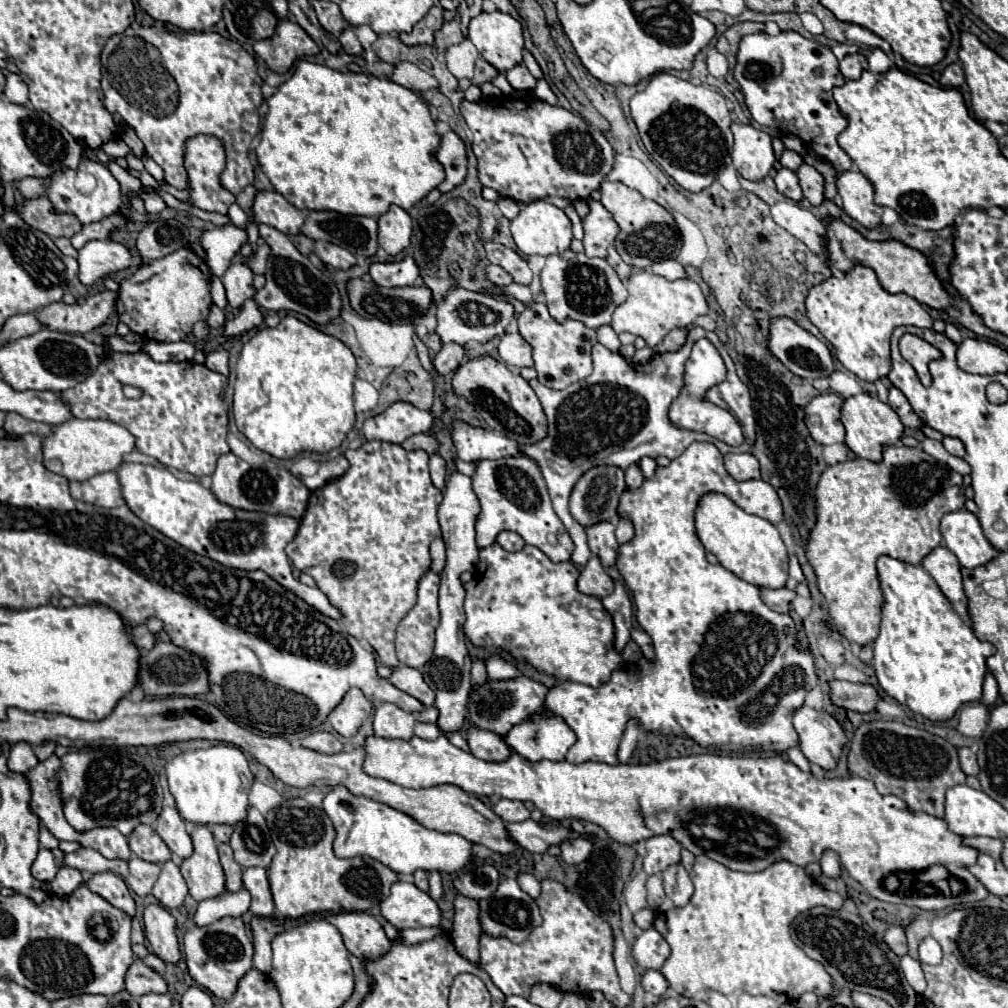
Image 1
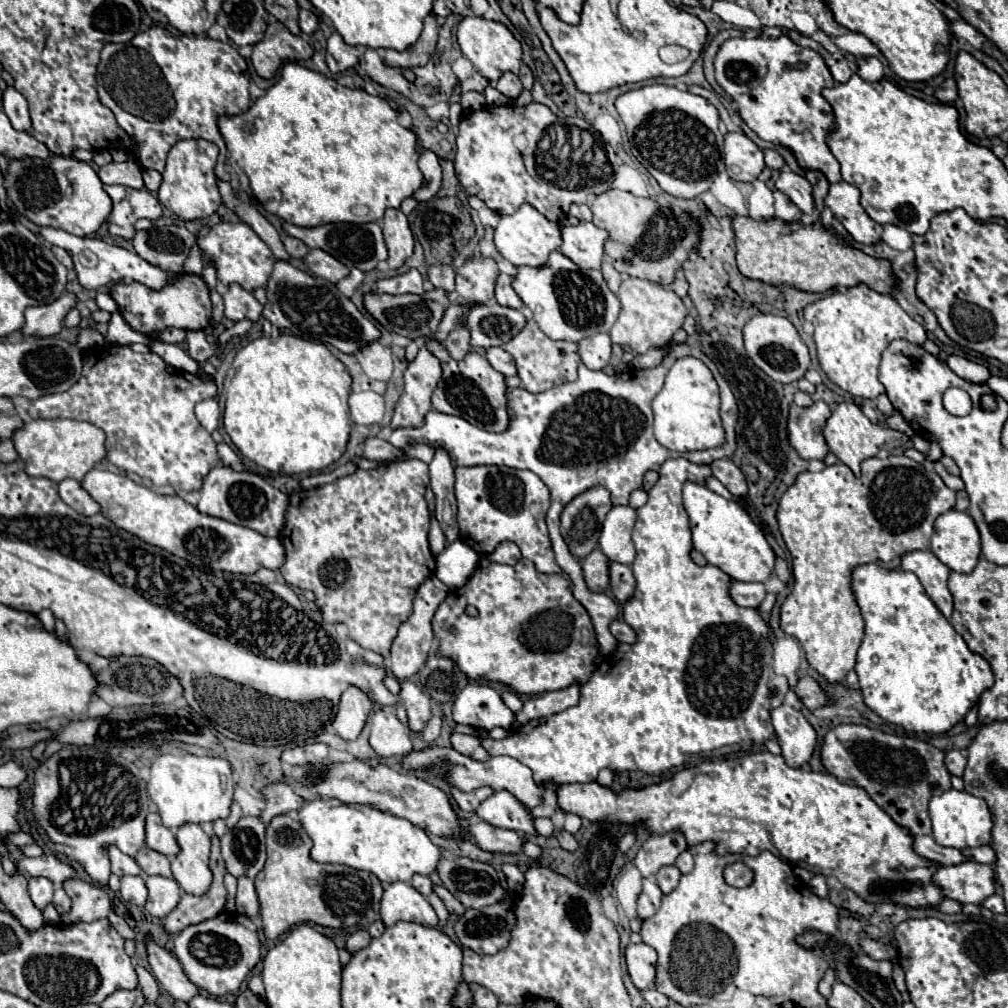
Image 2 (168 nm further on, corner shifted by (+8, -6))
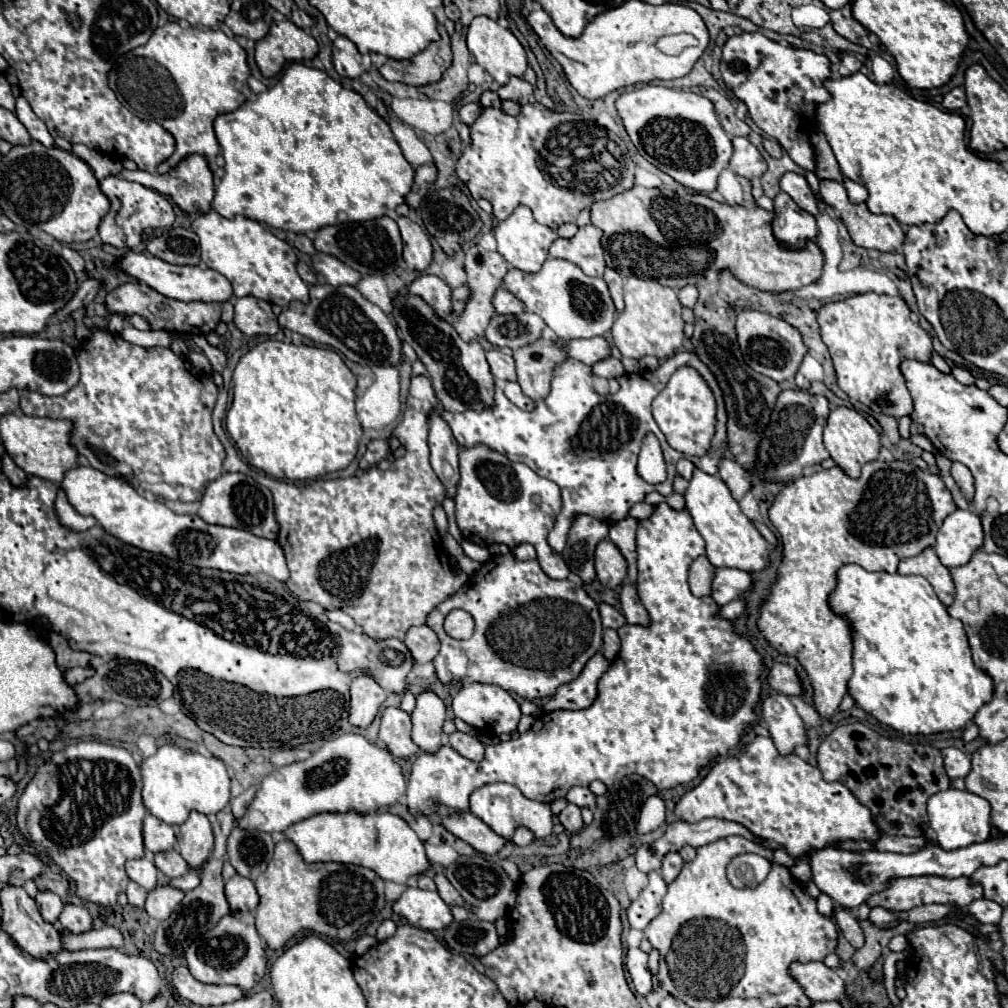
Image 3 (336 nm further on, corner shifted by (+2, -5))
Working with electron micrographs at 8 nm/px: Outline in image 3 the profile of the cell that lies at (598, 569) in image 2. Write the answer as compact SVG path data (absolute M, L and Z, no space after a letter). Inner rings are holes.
M601 540L595 550L597 580L605 588L617 588L627 576L627 562L611 540Z

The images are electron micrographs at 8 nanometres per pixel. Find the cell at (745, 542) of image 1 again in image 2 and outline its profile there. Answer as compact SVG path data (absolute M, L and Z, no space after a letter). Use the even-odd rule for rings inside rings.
M687 481L683 485L683 505L691 519L693 547L703 553L709 565L719 567L729 577L737 581L767 581L773 565L775 553L767 543L761 529L751 521L751 517L735 501L729 501L701 483Z

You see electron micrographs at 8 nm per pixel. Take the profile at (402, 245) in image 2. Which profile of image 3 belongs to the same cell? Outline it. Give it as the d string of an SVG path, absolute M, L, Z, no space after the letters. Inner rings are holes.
M407 216L397 218L397 226L403 238L403 260L409 270L425 270L431 262L433 248L427 234Z

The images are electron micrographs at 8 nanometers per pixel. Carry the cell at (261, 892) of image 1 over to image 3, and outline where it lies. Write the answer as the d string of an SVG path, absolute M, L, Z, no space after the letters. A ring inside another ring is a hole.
M233 876L225 884L225 894L233 912L255 912L259 904L259 894L251 878Z

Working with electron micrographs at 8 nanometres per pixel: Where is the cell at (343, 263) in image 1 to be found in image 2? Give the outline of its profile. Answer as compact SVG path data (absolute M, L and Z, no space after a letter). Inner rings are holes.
M311 249L305 257L305 262L313 275L323 277L331 283L337 283L349 275L349 269L343 263L339 263L337 259L333 259L329 253L321 249Z

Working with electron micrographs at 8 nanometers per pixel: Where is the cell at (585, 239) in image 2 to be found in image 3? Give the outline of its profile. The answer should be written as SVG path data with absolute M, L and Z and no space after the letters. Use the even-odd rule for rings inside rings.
M581 226L573 238L557 238L551 244L549 254L553 258L563 258L577 264L589 276L603 276L605 258L601 248L603 232L593 226Z

